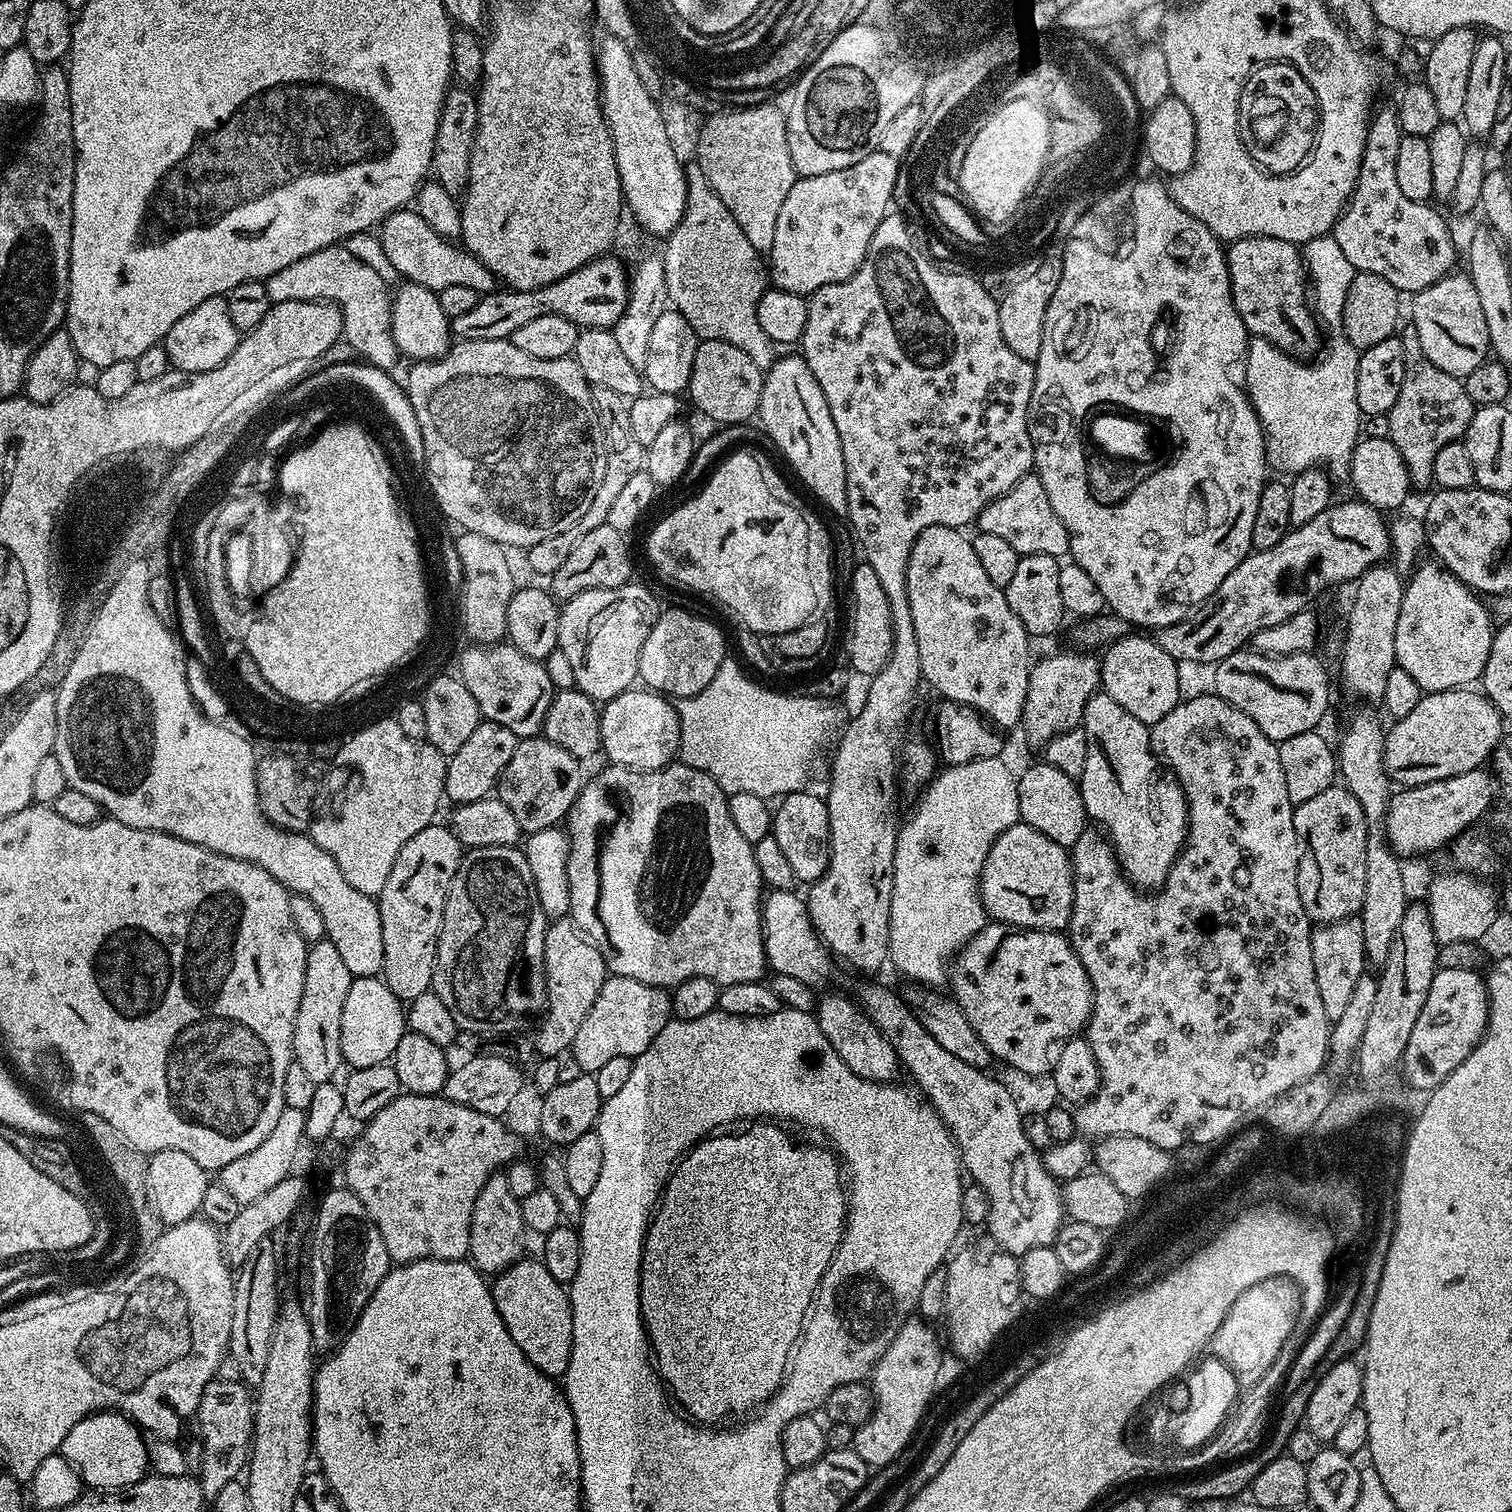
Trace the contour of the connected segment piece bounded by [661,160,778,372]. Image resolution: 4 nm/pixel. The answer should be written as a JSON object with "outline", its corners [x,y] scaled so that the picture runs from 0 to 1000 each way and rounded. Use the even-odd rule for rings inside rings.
{"outline":[[[460,106],[454,107],[452,117],[454,118],[454,136],[448,149],[441,157],[440,164],[437,169],[442,199],[446,206],[456,213],[464,225],[483,226],[495,234],[503,245],[508,245],[515,237],[515,230],[501,214],[501,200],[508,188],[506,173],[505,175],[503,167],[494,159],[490,149],[486,147],[478,131],[470,123],[469,119],[464,114],[464,108]]]}

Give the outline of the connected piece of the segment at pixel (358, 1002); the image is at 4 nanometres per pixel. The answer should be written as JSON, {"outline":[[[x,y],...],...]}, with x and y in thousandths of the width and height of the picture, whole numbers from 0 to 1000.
{"outline":[[[236,646],[231,652],[231,657],[229,657],[229,663],[226,665],[226,697],[227,703],[231,707],[239,705],[250,705],[259,702],[261,694],[263,694],[263,689],[266,689],[269,682],[268,665],[255,652],[251,646]]]}

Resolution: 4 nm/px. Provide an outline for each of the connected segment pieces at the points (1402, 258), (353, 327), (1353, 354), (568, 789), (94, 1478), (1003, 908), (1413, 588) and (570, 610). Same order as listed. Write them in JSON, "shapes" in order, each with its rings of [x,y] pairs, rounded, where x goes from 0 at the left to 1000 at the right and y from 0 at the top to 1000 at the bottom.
{"shapes":[[[[923,71],[909,72],[905,80],[903,97],[901,102],[901,110],[898,112],[897,122],[892,132],[889,141],[884,145],[884,149],[880,156],[888,163],[888,168],[893,173],[897,180],[905,180],[917,184],[927,194],[936,194],[948,189],[954,183],[958,182],[964,177],[963,161],[960,159],[960,153],[958,148],[949,140],[946,134],[940,132],[933,132],[927,128],[925,124],[925,97],[926,96],[926,81],[923,77]]],[[[227,161],[219,161],[197,173],[184,179],[175,186],[176,194],[181,201],[187,200],[202,200],[203,198],[218,198],[228,208],[227,224],[235,228],[239,239],[256,245],[261,244],[265,237],[259,220],[259,196],[254,188],[251,180],[245,177],[238,169],[235,169]]],[[[884,221],[881,225],[881,231],[877,233],[870,239],[863,239],[852,235],[848,231],[843,230],[839,225],[826,224],[824,235],[821,238],[821,256],[825,260],[825,265],[836,282],[839,310],[844,312],[845,310],[847,312],[856,313],[872,308],[878,312],[882,318],[889,319],[892,317],[894,298],[901,288],[901,273],[898,269],[899,233],[888,221]]],[[[359,486],[350,487],[342,491],[327,524],[340,538],[345,551],[367,548],[375,540],[382,528],[385,521],[384,508],[384,503],[381,503],[377,496],[372,496],[372,493],[360,489]]],[[[67,933],[58,937],[41,954],[39,961],[48,968],[56,982],[61,985],[85,984],[99,973],[98,955],[93,945],[76,933]]],[[[677,544],[668,546],[655,560],[655,565],[648,577],[648,595],[651,604],[657,609],[669,611],[671,614],[679,614],[687,616],[704,616],[709,606],[710,599],[710,583],[709,583],[709,567],[707,562],[694,557],[692,552],[687,552],[684,546]]],[[[940,372],[933,381],[931,382],[929,387],[929,395],[927,396],[927,406],[925,406],[925,417],[922,419],[922,433],[923,433],[923,438],[925,442],[930,443],[930,446],[933,446],[933,448],[935,448],[935,451],[938,451],[940,458],[956,458],[960,455],[970,455],[976,453],[981,448],[981,441],[983,440],[983,435],[985,435],[985,427],[987,427],[987,421],[988,420],[988,410],[985,407],[985,401],[979,398],[979,395],[974,392],[973,389],[969,388],[966,384],[962,380],[959,380],[957,376],[952,372],[947,373]]],[[[421,386],[388,390],[378,397],[372,397],[369,411],[369,427],[380,443],[381,455],[391,463],[403,464],[421,452],[425,427],[427,427],[427,422],[438,402],[434,400],[434,394],[430,390]]]]}

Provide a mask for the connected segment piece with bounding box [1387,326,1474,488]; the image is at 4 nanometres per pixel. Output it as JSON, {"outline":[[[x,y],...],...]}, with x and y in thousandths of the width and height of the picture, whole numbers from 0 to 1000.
{"outline":[[[929,216],[925,223],[927,232],[930,234],[930,250],[927,253],[925,266],[922,266],[917,274],[918,290],[925,295],[925,300],[927,300],[927,306],[930,306],[932,318],[936,322],[937,320],[942,323],[947,320],[948,303],[951,303],[951,298],[954,298],[954,295],[964,293],[968,289],[974,278],[975,268],[972,261],[970,261],[968,251],[951,245],[951,242],[943,237],[940,226],[938,226],[937,217]]]}

